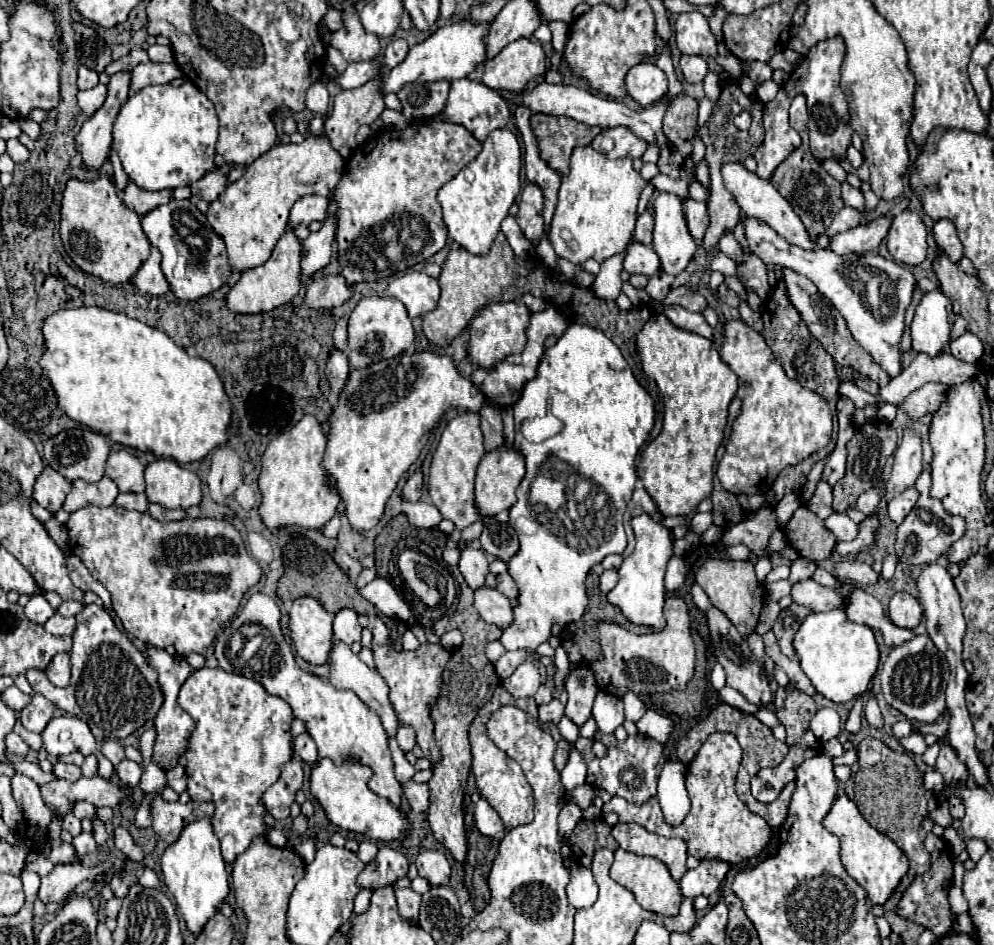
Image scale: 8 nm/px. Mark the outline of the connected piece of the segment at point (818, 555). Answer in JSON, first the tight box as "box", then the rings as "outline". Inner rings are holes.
{"box":[783,507,837,563],"outline":[[[799,507],[783,529],[791,547],[795,547],[801,557],[813,563],[829,559],[837,543],[835,535],[823,525],[823,519],[813,515],[807,507]]]}

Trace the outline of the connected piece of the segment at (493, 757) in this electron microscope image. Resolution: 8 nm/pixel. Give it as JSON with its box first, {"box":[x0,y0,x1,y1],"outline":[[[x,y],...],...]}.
{"box":[469,687,535,829],"outline":[[[497,687],[491,701],[485,703],[477,717],[473,719],[471,723],[471,729],[469,729],[469,741],[471,741],[471,753],[473,753],[473,765],[471,765],[471,773],[475,777],[475,783],[477,783],[477,789],[481,793],[481,797],[485,797],[489,801],[491,807],[495,807],[495,811],[501,815],[503,823],[505,823],[505,829],[513,829],[517,825],[525,825],[525,823],[531,823],[533,819],[533,789],[531,785],[527,783],[521,767],[511,759],[507,757],[503,751],[499,751],[495,747],[495,743],[487,737],[487,731],[485,731],[485,723],[487,719],[491,717],[493,711],[497,711],[499,707],[503,705],[513,705],[513,707],[519,707],[519,709],[525,709],[527,713],[535,713],[535,701],[533,697],[527,697],[527,699],[515,699],[505,687]]]}

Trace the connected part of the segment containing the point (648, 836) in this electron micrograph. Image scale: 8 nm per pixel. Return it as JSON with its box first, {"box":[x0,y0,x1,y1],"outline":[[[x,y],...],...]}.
{"box":[613,823,687,881],"outline":[[[617,823],[613,827],[613,837],[625,851],[657,857],[663,861],[675,881],[679,881],[687,871],[687,845],[683,839],[655,835],[637,823]]]}

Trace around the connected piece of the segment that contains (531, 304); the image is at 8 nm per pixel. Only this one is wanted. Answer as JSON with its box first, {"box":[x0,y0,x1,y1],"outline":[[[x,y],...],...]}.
{"box":[521,295,547,313],"outline":[[[523,295],[523,299],[521,299],[521,303],[525,303],[533,313],[537,313],[537,311],[543,311],[543,309],[547,309],[547,301],[543,299],[543,297],[533,297],[533,295]]]}

